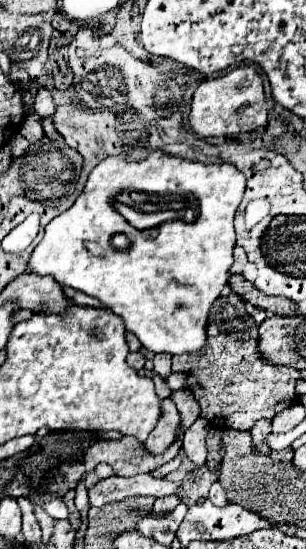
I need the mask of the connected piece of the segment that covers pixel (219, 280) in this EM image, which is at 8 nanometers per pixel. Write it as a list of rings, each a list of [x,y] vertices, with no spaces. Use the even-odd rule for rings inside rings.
[[[152,151],[146,159],[134,163],[124,161],[122,157],[108,157],[90,173],[86,187],[82,195],[76,199],[76,203],[46,225],[44,239],[30,257],[28,271],[38,275],[52,275],[60,285],[78,289],[90,297],[98,297],[108,309],[112,309],[124,319],[126,329],[132,331],[140,339],[142,347],[146,347],[152,353],[198,353],[206,341],[208,311],[212,303],[220,297],[222,287],[230,279],[230,267],[234,263],[236,245],[234,213],[242,201],[244,189],[246,177],[232,163],[202,165],[198,161],[168,155],[164,151]],[[126,189],[164,189],[160,193],[186,194],[188,199],[192,195],[192,209],[196,213],[194,221],[166,221],[158,227],[140,231],[132,227],[112,205],[116,193],[122,193]],[[116,233],[124,233],[130,239],[128,249],[112,249],[110,239]]]

